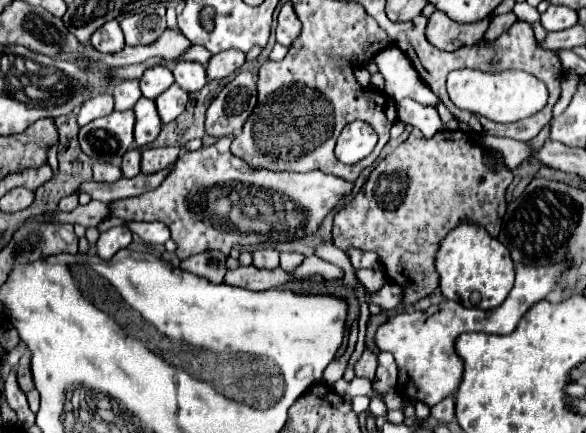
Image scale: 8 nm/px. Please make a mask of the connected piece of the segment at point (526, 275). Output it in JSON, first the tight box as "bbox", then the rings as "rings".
{"bbox":[376,260,570,406],"rings":[[[570,260],[546,264],[546,266],[528,266],[528,264],[516,264],[516,282],[510,290],[508,298],[500,308],[492,308],[488,312],[476,310],[476,308],[464,308],[456,304],[454,300],[442,300],[438,304],[438,310],[416,310],[416,312],[404,312],[394,318],[390,318],[386,324],[382,324],[376,332],[376,344],[380,350],[386,350],[394,354],[394,360],[400,370],[398,378],[398,394],[404,392],[412,396],[410,400],[424,402],[428,406],[438,404],[446,396],[452,396],[462,380],[462,362],[460,358],[454,358],[454,342],[464,332],[486,332],[486,334],[510,334],[518,326],[520,318],[526,314],[530,306],[544,300],[548,292],[552,292],[558,284],[560,274],[570,266]]]}

